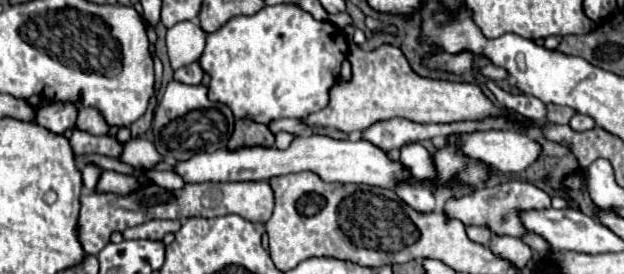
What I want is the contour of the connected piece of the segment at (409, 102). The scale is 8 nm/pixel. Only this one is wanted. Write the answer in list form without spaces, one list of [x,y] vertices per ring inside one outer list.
[[[381,45],[371,51],[363,51],[359,47],[351,47],[355,53],[351,79],[337,79],[337,83],[329,89],[329,105],[321,111],[309,113],[303,123],[309,127],[335,127],[343,133],[365,131],[377,121],[387,121],[393,117],[403,117],[413,123],[453,123],[465,119],[483,119],[487,115],[499,115],[507,109],[497,109],[493,103],[481,93],[477,85],[469,83],[451,83],[451,81],[435,81],[423,79],[415,75],[403,55],[403,51],[395,45]]]

